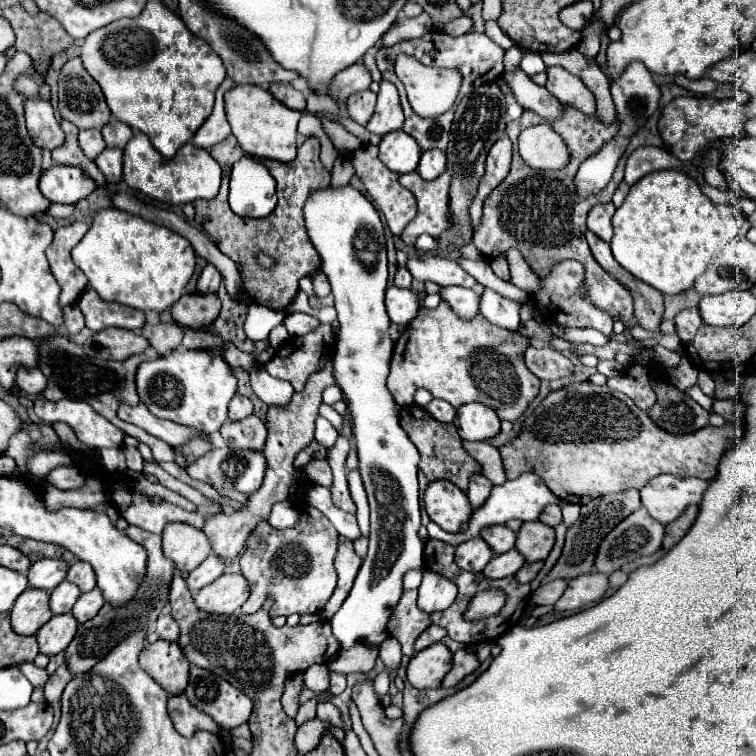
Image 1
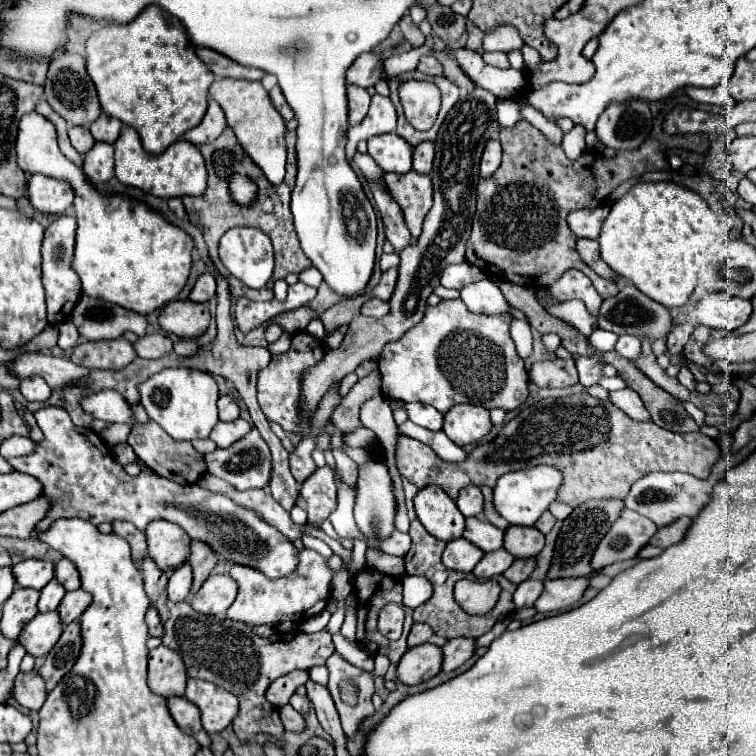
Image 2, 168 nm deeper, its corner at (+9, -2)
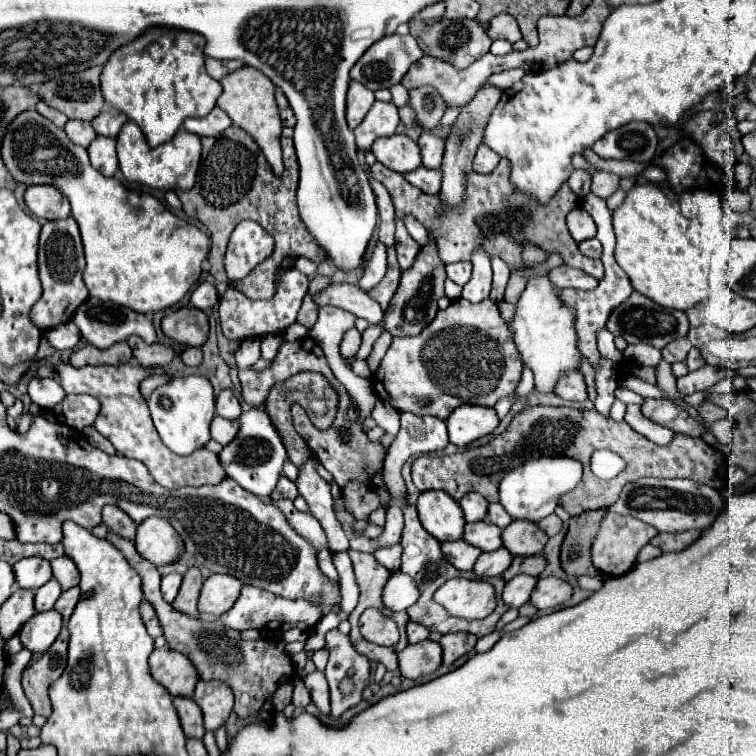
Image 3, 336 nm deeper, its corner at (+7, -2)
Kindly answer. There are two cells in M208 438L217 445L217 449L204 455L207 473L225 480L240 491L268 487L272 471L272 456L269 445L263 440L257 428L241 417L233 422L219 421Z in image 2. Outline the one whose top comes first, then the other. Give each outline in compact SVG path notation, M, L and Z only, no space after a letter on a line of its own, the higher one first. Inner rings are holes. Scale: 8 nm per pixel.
M241 417L236 418L233 422L219 421L208 438L210 438L212 443L216 444L218 448L229 448L229 446L232 446L235 442L248 436L252 428L254 428L254 426Z
M257 428L242 440L235 442L229 448L218 448L204 455L206 472L212 476L223 479L236 490L246 491L257 488L266 488L272 471L272 456L269 445L263 440Z

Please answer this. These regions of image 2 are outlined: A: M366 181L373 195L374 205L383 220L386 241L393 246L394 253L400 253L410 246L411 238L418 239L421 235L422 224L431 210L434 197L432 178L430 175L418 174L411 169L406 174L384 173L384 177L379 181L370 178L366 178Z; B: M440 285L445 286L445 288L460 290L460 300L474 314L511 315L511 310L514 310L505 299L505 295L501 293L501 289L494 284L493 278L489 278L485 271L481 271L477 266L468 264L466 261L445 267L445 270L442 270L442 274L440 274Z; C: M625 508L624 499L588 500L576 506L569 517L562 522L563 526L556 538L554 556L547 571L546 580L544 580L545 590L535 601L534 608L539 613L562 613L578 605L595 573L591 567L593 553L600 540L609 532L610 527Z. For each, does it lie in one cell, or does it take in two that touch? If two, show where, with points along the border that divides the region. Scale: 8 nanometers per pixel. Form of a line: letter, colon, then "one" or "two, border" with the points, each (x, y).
A: two, border (383, 178), (388, 192), (401, 208), (404, 223), (412, 237)
B: two, border (487, 276), (478, 281), (468, 283), (460, 291)
C: two, border (592, 575), (569, 577), (546, 580)

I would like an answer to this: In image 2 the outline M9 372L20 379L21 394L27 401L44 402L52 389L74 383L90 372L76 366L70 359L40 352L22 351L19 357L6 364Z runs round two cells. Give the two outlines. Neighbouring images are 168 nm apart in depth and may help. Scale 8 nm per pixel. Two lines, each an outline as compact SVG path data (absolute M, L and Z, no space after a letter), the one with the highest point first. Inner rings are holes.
M22 351L18 358L6 364L6 368L18 379L40 376L52 389L74 383L90 372L89 369L76 366L70 359L46 355L42 351Z
M31 376L20 379L21 394L27 401L44 402L48 400L52 388L40 376Z

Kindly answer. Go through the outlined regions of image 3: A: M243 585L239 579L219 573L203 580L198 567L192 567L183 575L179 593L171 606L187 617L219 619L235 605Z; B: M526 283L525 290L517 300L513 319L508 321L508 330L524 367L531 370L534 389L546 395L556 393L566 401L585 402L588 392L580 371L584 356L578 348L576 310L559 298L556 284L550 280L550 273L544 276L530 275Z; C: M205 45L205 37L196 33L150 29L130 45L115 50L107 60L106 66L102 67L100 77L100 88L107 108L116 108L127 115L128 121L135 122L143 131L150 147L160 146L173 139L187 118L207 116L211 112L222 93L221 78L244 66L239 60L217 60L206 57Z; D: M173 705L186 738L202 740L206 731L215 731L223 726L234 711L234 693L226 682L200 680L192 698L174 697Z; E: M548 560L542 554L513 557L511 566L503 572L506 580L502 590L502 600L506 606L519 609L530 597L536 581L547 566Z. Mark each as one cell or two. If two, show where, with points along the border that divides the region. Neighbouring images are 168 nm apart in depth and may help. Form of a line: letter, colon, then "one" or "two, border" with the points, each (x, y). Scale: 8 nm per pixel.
A: two, border (204, 580), (197, 598), (197, 609), (203, 617)
B: two, border (579, 371), (567, 372), (555, 385), (554, 392)
C: two, border (206, 57), (204, 59), (206, 71), (219, 81)
D: two, border (192, 698), (201, 710), (205, 731)
E: two, border (537, 578), (526, 573), (519, 573), (506, 581)

